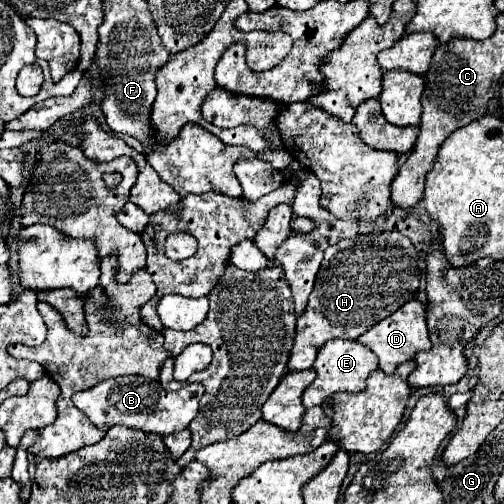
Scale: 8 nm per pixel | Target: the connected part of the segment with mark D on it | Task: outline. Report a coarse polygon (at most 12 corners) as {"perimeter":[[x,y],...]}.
{"perimeter":[[406,302],[360,342],[392,374],[432,346],[426,306]]}

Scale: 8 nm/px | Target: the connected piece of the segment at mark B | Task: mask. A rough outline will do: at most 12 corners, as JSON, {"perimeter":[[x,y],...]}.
{"perimeter":[[118,376],[76,392],[96,426],[162,436],[198,414],[202,384]]}

